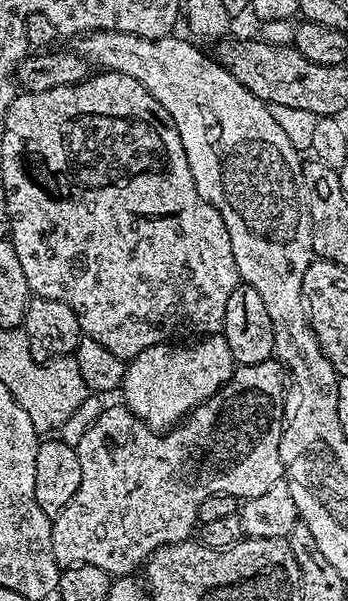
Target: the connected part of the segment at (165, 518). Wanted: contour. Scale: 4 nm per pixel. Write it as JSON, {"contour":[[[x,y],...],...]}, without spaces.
{"contour":[[[271,358],[259,364],[237,365],[229,382],[211,400],[205,400],[200,406],[196,406],[185,420],[174,425],[173,428],[159,434],[155,429],[149,428],[143,420],[136,418],[125,406],[119,408],[103,407],[101,414],[92,422],[92,430],[84,434],[77,444],[78,457],[80,458],[80,487],[76,494],[72,496],[72,502],[60,510],[58,516],[52,520],[52,554],[60,566],[71,564],[91,564],[100,566],[100,570],[109,572],[111,577],[129,576],[137,573],[150,559],[150,555],[157,548],[163,548],[169,544],[180,544],[184,540],[191,539],[190,532],[199,523],[198,511],[200,502],[204,498],[213,496],[233,496],[239,502],[245,502],[256,498],[260,494],[265,494],[267,490],[272,490],[283,479],[282,459],[280,458],[280,438],[284,427],[284,369],[277,359]]]}

